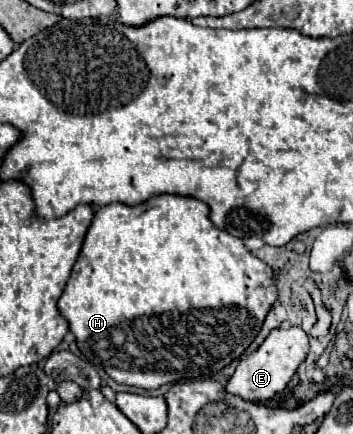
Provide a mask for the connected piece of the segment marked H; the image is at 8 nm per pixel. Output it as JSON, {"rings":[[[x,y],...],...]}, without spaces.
{"rings":[[[155,195],[139,205],[111,203],[95,211],[95,219],[83,241],[83,249],[71,271],[67,287],[59,299],[59,311],[69,321],[69,329],[77,337],[77,347],[95,367],[101,365],[105,373],[117,383],[133,385],[141,389],[159,389],[161,385],[167,385],[167,383],[213,377],[223,367],[227,367],[233,359],[239,359],[247,351],[247,347],[255,341],[277,297],[279,297],[279,289],[277,289],[275,271],[265,261],[261,261],[251,251],[247,251],[243,239],[233,237],[223,229],[217,229],[213,221],[209,221],[209,207],[203,201],[197,201],[195,197],[181,197],[181,195]]]}

